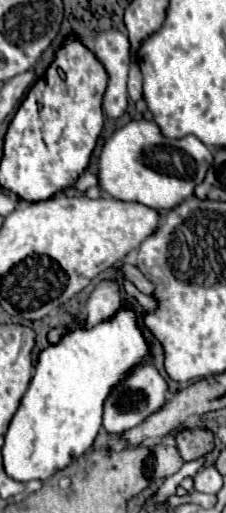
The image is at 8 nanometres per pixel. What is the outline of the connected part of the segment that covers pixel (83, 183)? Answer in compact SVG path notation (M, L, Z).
M84 172L84 174L78 178L78 182L74 184L74 188L78 188L78 190L86 192L90 186L96 186L96 184L98 184L96 174L92 174L92 172Z

